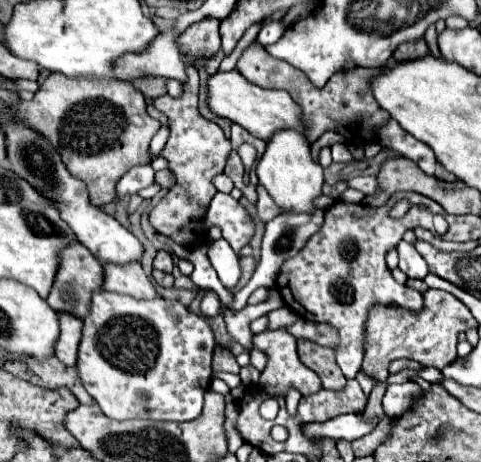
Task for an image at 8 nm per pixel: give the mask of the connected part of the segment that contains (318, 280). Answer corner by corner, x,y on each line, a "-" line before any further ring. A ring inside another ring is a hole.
393,194
389,198
389,202
381,208
369,208
365,204
343,204
337,202
331,208
327,208
325,212
325,222
319,230
319,234
315,234
313,238
309,238
307,246
303,248
303,252
299,252
295,258
289,258
283,266
281,272
277,276
277,286
279,292
285,300
285,304
295,310
301,318
311,320
311,322
327,322
331,326
335,326
341,334
341,346
335,350
337,354
337,364
343,368
343,352
363,352
363,334
365,334
365,324
367,324
367,312
371,310
371,306
375,304
383,304
383,306
399,306
399,308
407,308
411,312
419,312
423,310
423,296
409,288
409,286
401,286
395,282
395,278
391,276
391,270
387,268
385,256
389,250
393,250
397,246
397,242
403,238
403,234
407,230
415,230
417,226
427,228
431,232
433,230
433,212
431,210
423,210
417,206
417,202
421,204
431,204
429,198
421,196
421,194
-
399,200
409,200
411,208
407,210
405,216
401,216
399,220
389,216
389,210
395,206
395,202

